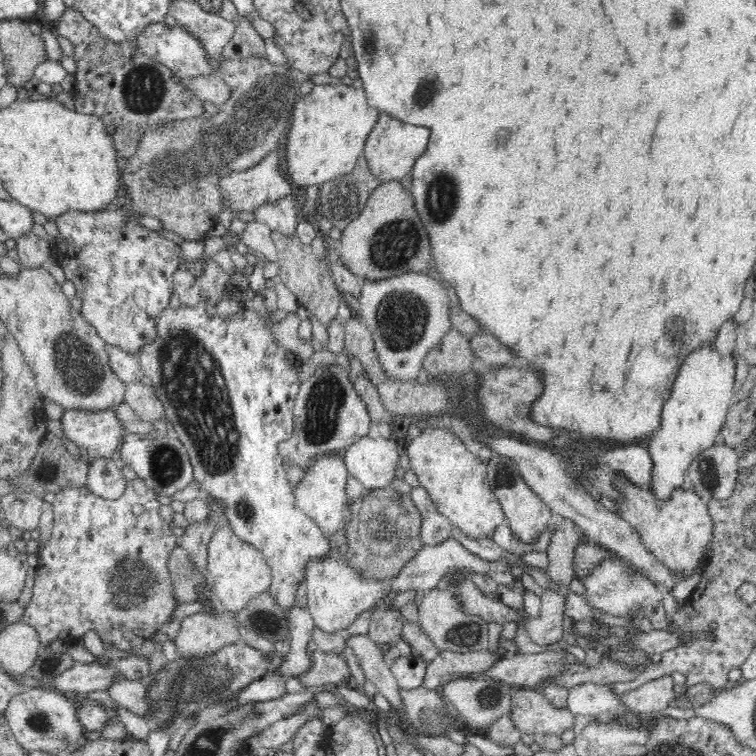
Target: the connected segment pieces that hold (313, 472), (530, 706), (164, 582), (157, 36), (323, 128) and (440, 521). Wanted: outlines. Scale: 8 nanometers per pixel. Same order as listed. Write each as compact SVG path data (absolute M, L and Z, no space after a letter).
M319 456L306 469L305 477L293 488L298 507L322 529L326 537L343 530L351 520L350 500L346 495L349 472L344 463L342 458Z
M535 688L514 689L510 716L516 729L536 737L561 735L574 726L575 715L554 706Z
M137 476L133 480L127 482L122 496L116 500L100 498L99 496L92 494L87 487L84 486L80 488L68 487L67 489L57 492L52 504L52 533L47 544L44 544L39 551L38 570L35 574L33 593L31 601L24 609L22 621L33 626L37 631L39 642L43 648L51 646L54 640L62 640L66 645L79 643L83 640L84 634L89 631L95 631L103 639L106 648L116 647L122 651L139 649L145 641L154 640L156 634L160 633L161 625L172 616L172 612L174 612L174 608L176 608L172 591L173 586L171 585L167 564L169 556L177 542L177 538L172 534L169 523L162 519L158 513L158 508L160 508L161 505L158 502L158 493L152 491L151 488L148 488L148 485Z
M154 23L148 25L136 37L137 48L142 51L149 59L157 60L180 80L186 81L194 76L208 76L208 74L219 74L214 69L214 65L206 57L206 49L202 47L200 39L194 37L192 33L184 30L184 27L166 27L164 23Z
M343 84L314 85L311 92L298 95L292 110L292 124L286 142L286 172L295 189L339 181L364 156L364 144L380 110L366 99L362 87Z
M419 485L412 489L410 498L424 517L420 533L424 545L436 546L450 539L453 524L434 506L428 491Z

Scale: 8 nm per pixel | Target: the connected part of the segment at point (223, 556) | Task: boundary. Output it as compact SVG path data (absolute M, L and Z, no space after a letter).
M229 523L216 531L208 543L207 573L211 583L211 592L218 607L228 611L242 610L250 598L260 592L267 592L271 586L272 573L264 555L254 545L244 542L231 529Z

